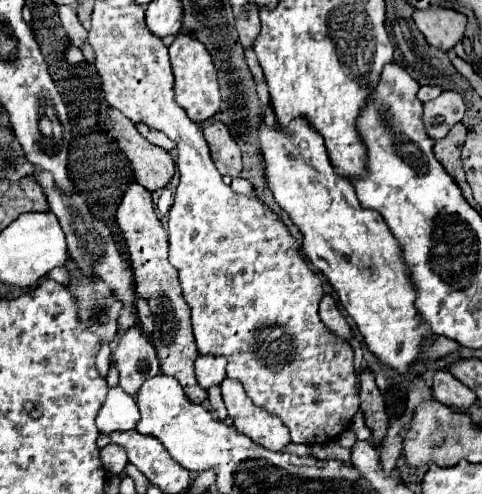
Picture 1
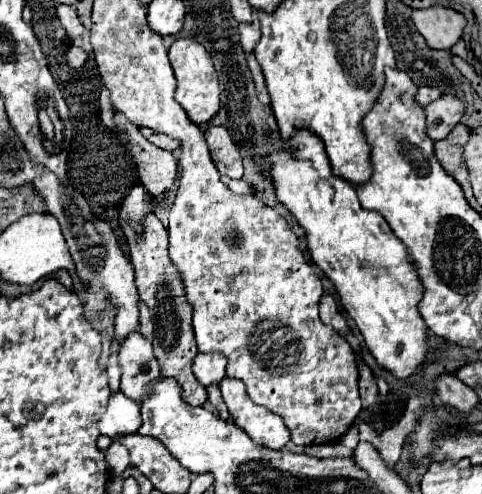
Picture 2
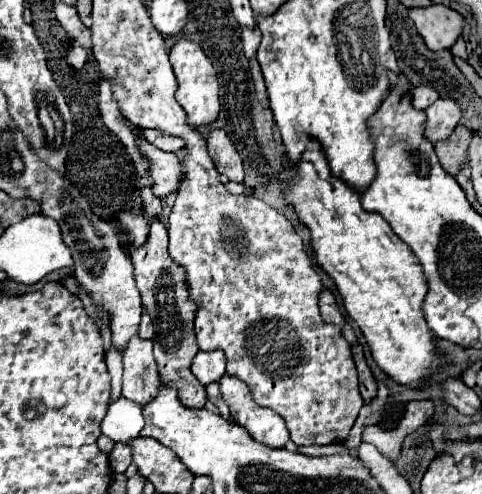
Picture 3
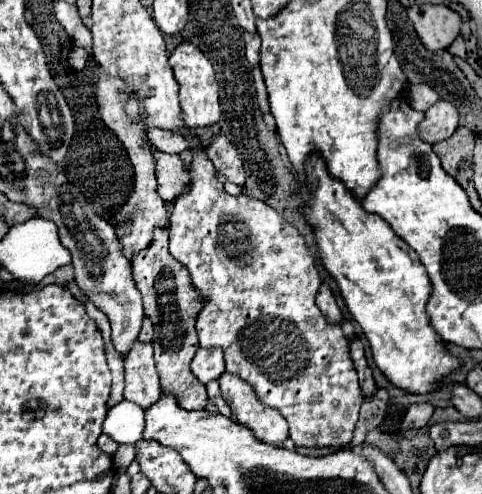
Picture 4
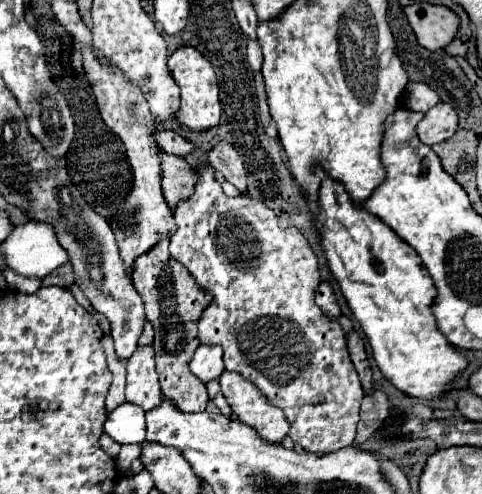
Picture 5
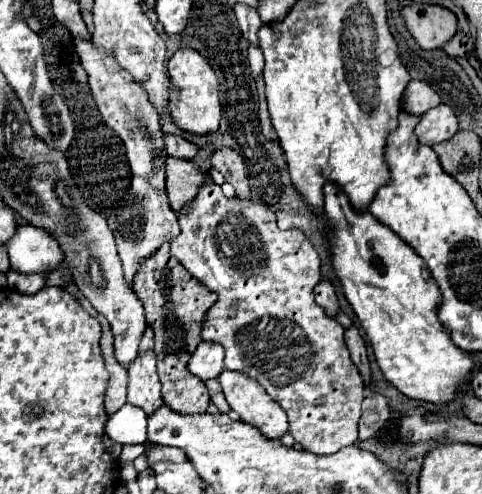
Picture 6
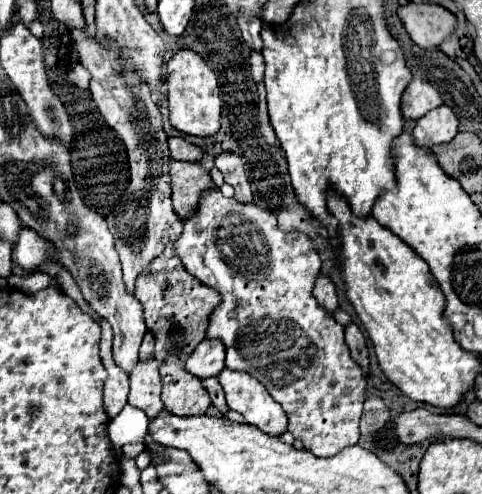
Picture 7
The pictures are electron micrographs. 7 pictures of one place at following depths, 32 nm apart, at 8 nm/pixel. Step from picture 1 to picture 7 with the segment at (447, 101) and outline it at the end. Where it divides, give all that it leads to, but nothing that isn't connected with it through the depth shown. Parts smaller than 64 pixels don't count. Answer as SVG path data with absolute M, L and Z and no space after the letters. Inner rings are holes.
M448 106L434 108L424 118L420 118L412 130L414 144L432 148L436 144L448 144L458 134L458 118Z

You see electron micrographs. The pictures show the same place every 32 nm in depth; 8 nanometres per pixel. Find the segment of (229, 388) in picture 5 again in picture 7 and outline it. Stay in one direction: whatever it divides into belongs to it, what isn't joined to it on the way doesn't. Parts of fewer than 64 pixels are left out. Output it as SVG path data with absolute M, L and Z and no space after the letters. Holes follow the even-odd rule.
M224 368L218 382L226 392L226 404L244 416L246 424L260 428L270 436L280 436L286 430L286 414L266 388L252 376L240 370Z

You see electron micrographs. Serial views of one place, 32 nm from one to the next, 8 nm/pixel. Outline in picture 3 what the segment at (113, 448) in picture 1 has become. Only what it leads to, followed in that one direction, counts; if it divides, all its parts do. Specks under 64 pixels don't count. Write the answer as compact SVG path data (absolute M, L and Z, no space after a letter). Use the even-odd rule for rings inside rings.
M116 444L116 448L110 452L110 468L114 468L114 472L126 472L130 464L132 448L128 444Z

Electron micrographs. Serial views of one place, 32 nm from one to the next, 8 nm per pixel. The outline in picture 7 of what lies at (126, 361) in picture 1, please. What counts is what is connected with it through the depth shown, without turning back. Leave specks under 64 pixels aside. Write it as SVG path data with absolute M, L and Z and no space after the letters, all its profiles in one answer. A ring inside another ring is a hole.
M146 360L138 362L132 376L130 376L130 396L128 404L134 408L140 408L148 420L154 420L162 412L162 400L160 400L160 374L158 374L158 362Z

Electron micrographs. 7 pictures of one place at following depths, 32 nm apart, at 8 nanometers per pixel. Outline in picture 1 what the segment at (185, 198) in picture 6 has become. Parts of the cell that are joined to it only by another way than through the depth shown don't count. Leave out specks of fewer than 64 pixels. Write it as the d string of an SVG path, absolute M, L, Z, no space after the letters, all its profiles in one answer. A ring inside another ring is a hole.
M110 108L110 110L108 110L108 120L110 120L110 124L106 124L104 120L100 120L100 124L102 124L102 128L104 128L110 136L114 136L114 138L118 140L120 150L122 150L122 152L128 156L128 160L132 162L132 168L134 168L134 172L136 172L136 182L142 184L148 192L156 192L156 190L168 186L168 182L172 180L174 170L176 170L170 152L166 152L164 148L156 148L154 144L150 144L150 142L136 130L136 126L132 124L132 120L128 120L120 110Z

